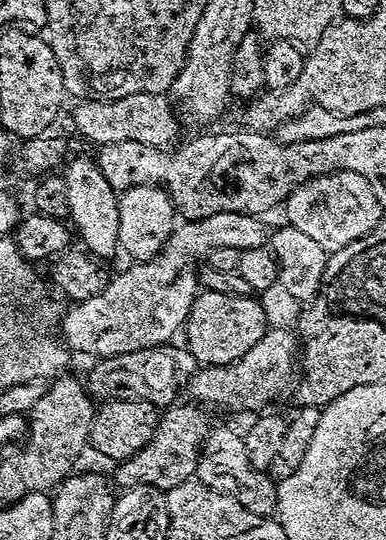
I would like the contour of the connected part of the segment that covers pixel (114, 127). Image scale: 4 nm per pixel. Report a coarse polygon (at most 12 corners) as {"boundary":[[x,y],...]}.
{"boundary":[[165,94],[81,100],[74,128],[97,148],[165,148],[179,118]]}

